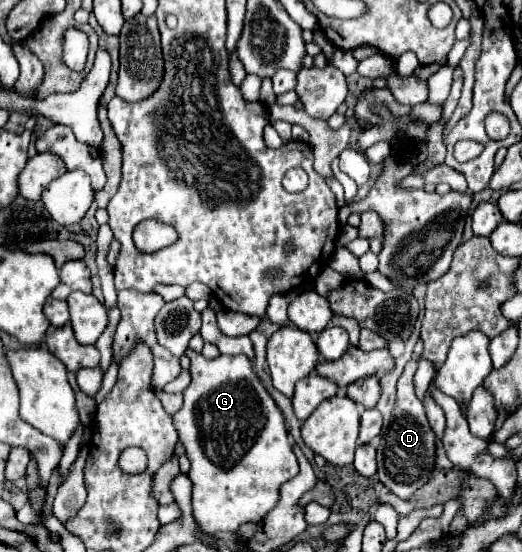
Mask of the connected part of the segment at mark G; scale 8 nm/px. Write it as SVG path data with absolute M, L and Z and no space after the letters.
M194 350L184 352L192 366L192 382L184 390L184 406L174 414L174 426L178 430L178 440L186 448L186 456L192 464L188 478L192 480L192 516L202 532L236 532L246 522L260 522L280 500L280 488L298 474L298 460L286 440L284 416L280 414L276 402L266 392L264 384L252 370L252 362L240 356L218 356L214 360L194 354Z

